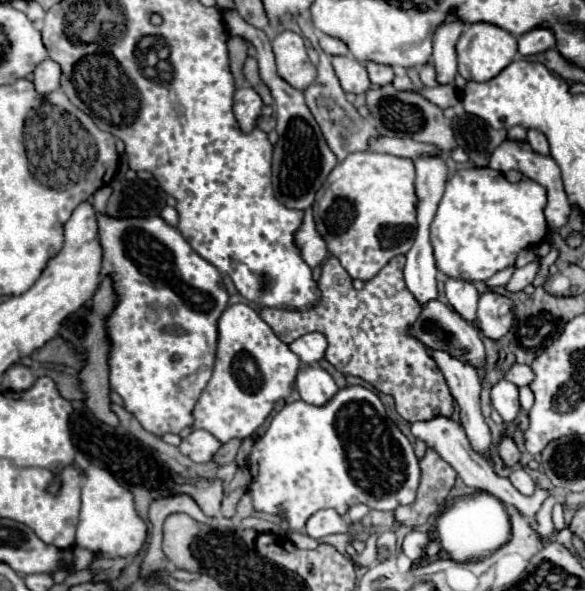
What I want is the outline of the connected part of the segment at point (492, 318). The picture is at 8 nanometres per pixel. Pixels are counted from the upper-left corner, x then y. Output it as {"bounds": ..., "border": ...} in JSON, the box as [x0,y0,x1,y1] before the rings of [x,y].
{"bounds":[477,292,513,340],"border":[[[485,292],[479,298],[477,318],[483,336],[501,340],[513,326],[513,302],[501,294]]]}

